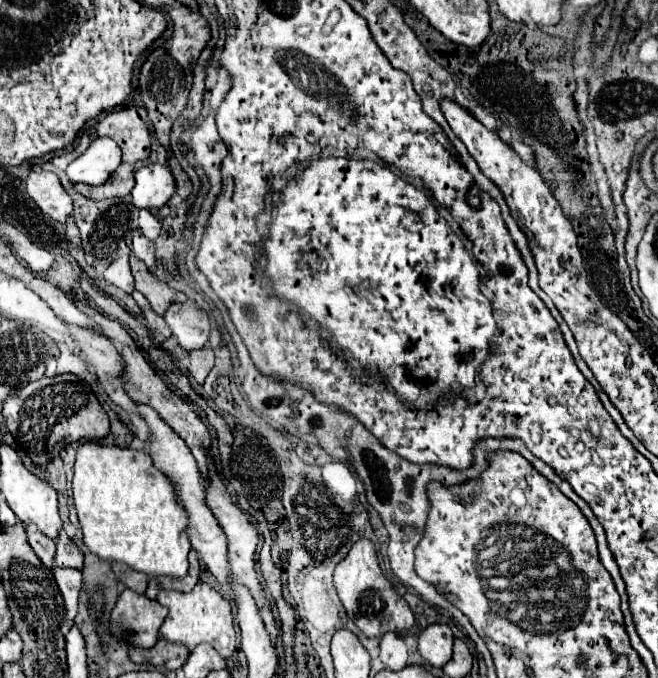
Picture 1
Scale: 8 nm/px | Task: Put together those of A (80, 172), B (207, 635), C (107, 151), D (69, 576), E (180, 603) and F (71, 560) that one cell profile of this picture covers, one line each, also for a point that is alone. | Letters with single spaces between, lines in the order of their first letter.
A C
B E
D
F

